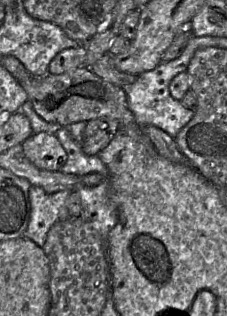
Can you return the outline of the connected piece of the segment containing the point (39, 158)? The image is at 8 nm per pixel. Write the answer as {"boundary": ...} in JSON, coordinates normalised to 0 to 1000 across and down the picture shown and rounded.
{"boundary":[[[145,421],[97,468],[132,513],[181,538],[264,541],[295,509],[295,484],[242,424]]]}

